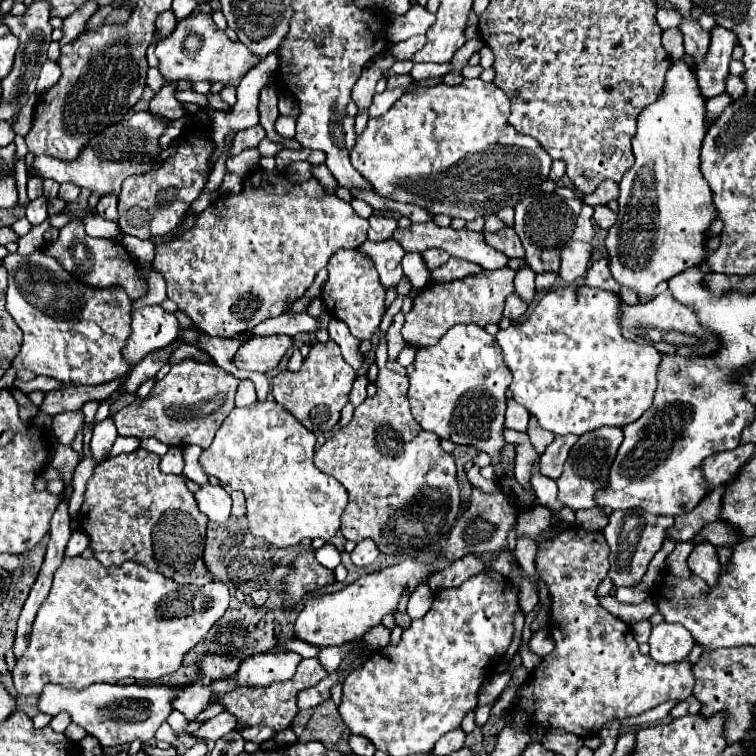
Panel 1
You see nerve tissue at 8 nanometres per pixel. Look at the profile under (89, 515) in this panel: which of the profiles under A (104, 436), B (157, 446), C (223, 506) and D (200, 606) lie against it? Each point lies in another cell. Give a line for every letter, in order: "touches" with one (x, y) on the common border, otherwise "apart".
A: touches (102, 460)
B: touches (151, 451)
C: touches (199, 509)
D: touches (152, 570)

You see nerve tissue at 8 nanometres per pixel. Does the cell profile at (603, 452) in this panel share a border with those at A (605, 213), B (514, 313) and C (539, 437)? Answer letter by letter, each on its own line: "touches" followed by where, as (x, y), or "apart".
A: apart
B: apart
C: apart

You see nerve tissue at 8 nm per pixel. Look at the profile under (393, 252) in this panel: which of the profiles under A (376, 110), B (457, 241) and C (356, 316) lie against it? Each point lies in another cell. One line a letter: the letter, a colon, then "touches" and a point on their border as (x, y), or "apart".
A: apart
B: touches (399, 243)
C: touches (374, 265)

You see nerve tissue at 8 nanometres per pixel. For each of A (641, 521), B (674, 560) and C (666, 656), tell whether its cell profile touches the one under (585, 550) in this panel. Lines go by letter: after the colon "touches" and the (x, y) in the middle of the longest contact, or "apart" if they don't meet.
A: touches (609, 552)
B: apart
C: touches (665, 664)

